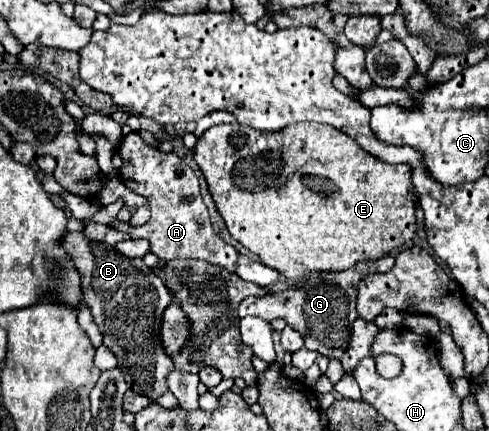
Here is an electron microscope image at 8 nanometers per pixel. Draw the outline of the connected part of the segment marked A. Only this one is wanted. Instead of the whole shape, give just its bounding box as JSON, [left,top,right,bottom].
[115,132,237,272]

